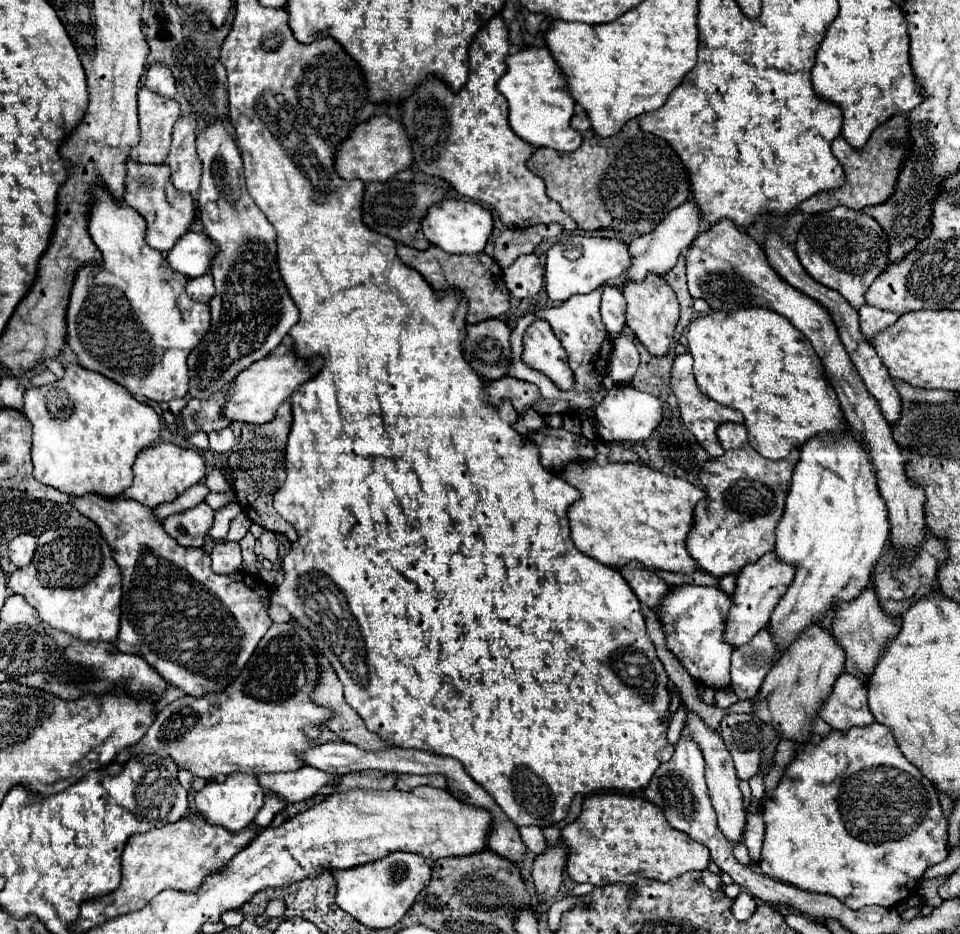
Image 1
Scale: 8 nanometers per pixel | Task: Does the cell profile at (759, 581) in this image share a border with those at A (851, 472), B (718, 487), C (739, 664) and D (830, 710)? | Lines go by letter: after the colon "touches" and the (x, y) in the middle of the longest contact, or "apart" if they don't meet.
A: touches (787, 586)
B: touches (753, 561)
C: touches (752, 637)
D: apart

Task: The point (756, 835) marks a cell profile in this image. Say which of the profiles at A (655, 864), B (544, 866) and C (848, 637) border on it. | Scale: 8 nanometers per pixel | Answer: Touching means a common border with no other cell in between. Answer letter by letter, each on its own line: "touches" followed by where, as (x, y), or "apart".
A: apart
B: apart
C: apart

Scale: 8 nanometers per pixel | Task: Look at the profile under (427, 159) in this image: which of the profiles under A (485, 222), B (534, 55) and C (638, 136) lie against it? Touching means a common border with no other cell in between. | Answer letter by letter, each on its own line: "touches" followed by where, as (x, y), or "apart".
A: touches (478, 202)
B: touches (508, 107)
C: touches (546, 191)

